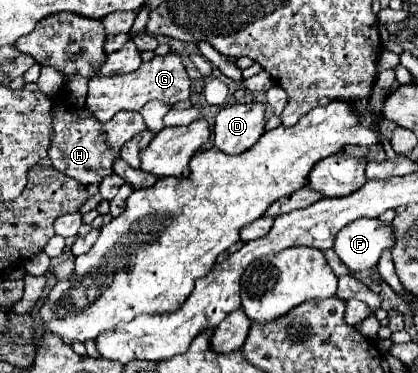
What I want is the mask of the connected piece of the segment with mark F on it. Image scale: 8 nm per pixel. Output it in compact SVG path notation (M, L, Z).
M360 218L344 226L336 234L334 252L336 256L352 270L370 270L378 264L380 254L388 248L394 248L394 234L390 224L384 226L380 220Z

